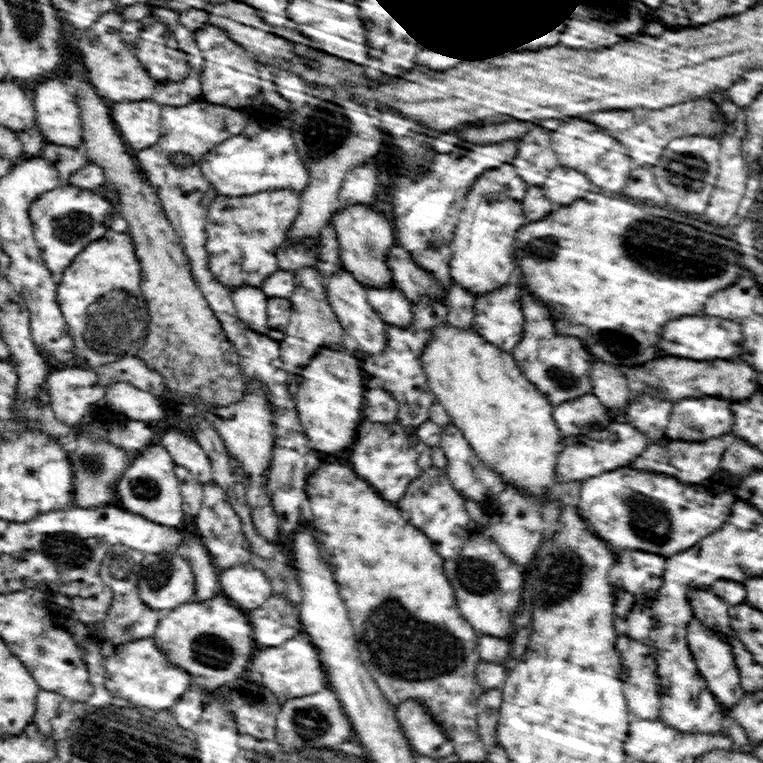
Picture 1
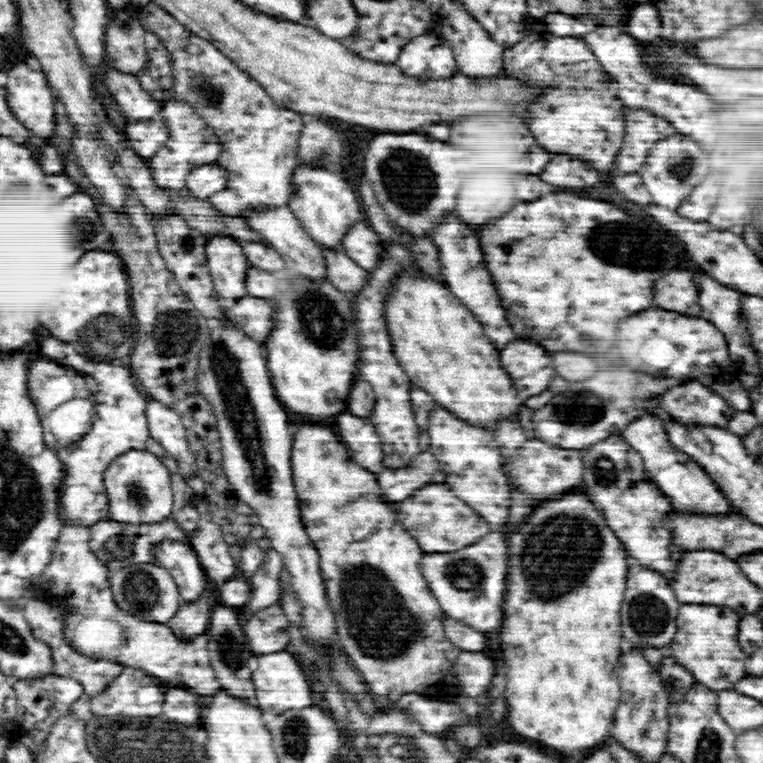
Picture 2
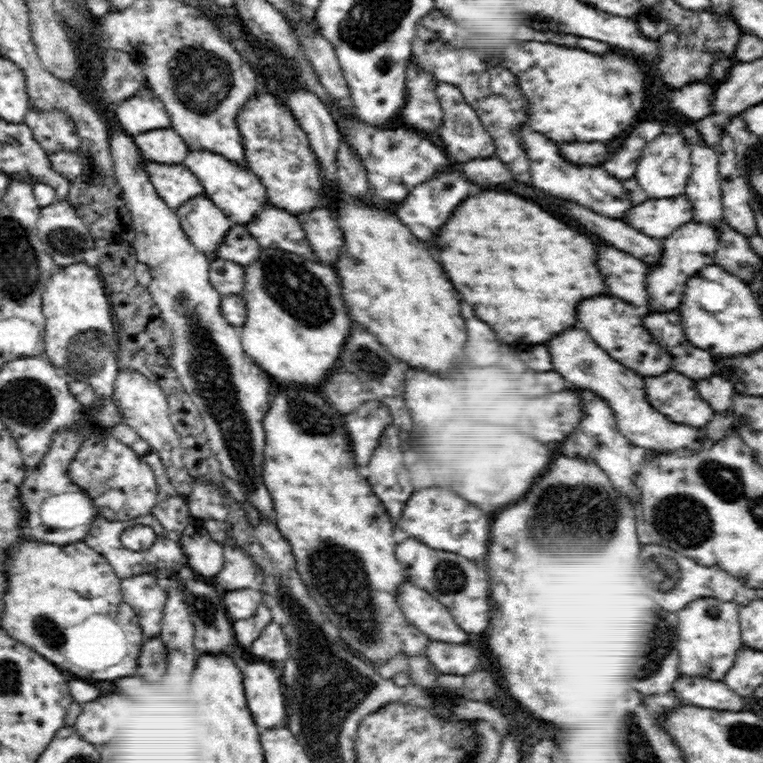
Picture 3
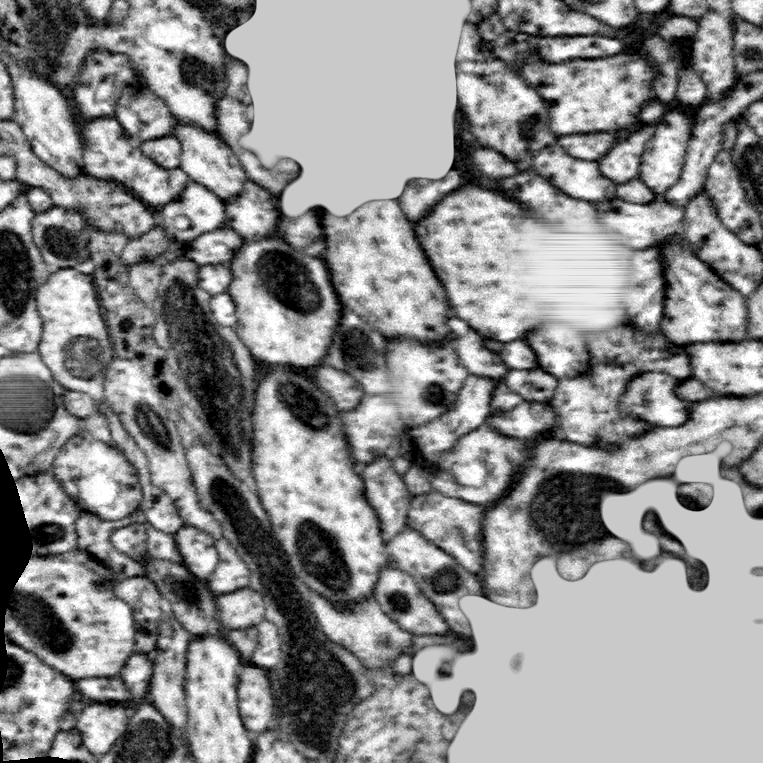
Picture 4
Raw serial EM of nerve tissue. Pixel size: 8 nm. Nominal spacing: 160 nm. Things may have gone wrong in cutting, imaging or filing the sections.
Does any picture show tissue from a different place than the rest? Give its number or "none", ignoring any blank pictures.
none

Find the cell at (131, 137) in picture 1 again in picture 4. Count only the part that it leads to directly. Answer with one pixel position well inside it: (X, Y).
(166, 151)

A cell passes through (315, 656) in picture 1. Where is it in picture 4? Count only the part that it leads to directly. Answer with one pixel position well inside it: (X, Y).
(256, 702)

